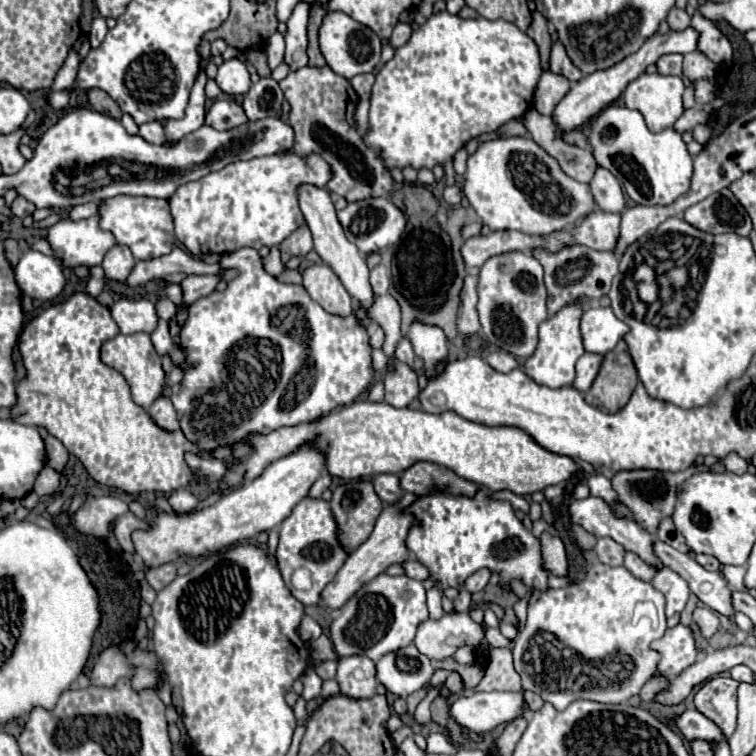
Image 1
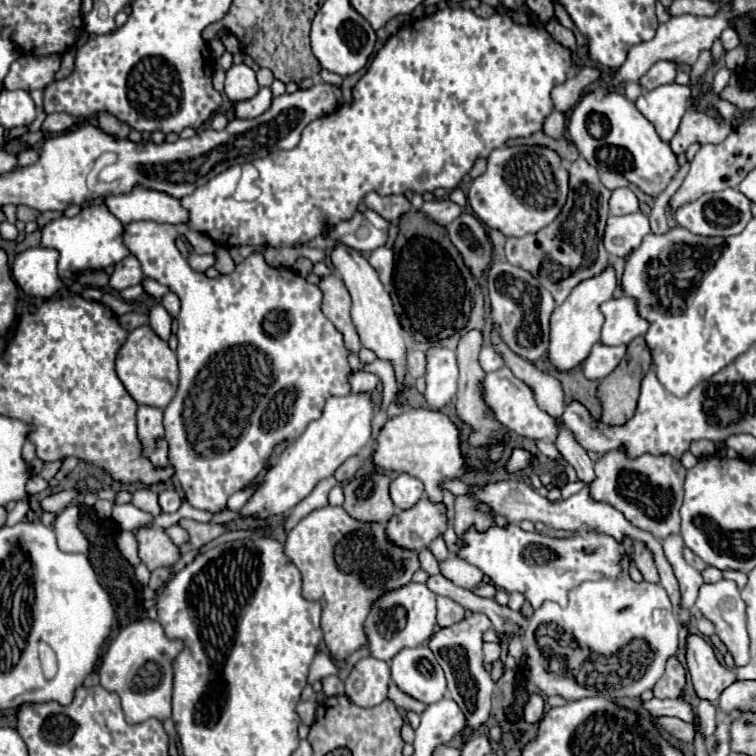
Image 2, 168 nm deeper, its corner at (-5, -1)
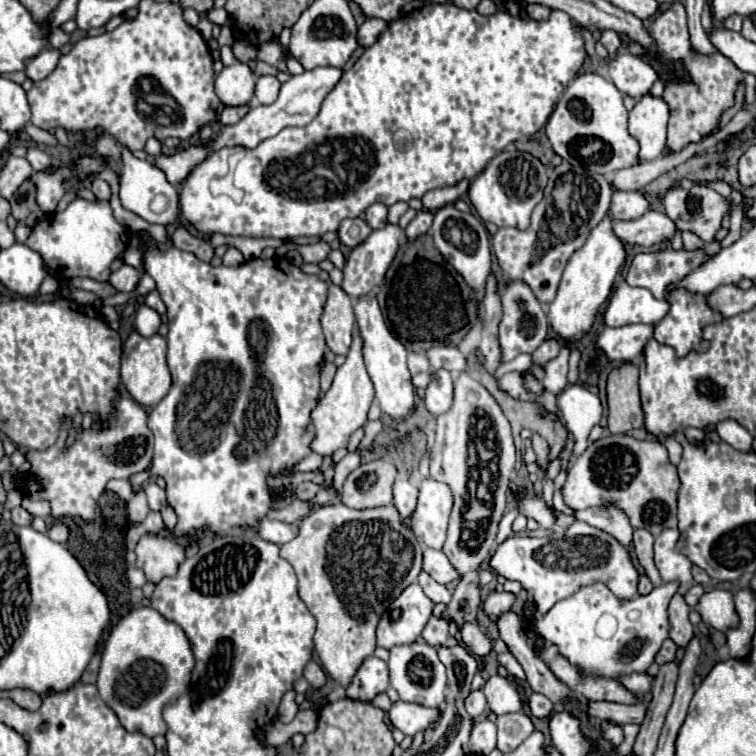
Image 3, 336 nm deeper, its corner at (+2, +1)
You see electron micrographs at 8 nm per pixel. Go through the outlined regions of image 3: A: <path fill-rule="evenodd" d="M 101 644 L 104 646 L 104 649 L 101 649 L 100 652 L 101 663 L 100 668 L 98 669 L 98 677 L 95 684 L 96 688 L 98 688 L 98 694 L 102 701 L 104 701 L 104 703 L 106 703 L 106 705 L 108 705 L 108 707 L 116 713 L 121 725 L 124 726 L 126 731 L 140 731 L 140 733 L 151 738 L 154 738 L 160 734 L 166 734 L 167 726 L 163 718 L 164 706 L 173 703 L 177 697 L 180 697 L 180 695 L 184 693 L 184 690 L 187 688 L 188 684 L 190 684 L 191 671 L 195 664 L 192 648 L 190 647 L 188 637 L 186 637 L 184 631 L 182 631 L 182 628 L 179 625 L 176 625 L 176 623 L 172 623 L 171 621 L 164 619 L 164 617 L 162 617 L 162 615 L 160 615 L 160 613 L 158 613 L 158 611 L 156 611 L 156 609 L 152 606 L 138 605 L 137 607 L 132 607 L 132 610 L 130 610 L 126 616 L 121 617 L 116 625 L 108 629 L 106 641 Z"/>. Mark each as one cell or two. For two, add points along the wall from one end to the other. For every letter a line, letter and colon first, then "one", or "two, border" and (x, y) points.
A: one

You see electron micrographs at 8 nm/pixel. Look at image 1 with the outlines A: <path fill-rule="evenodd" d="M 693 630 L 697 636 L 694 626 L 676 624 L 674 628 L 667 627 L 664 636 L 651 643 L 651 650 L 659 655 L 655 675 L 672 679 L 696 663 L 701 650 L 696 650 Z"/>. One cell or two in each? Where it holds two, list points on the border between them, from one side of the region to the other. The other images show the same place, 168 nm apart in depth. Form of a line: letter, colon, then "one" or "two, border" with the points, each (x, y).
A: one

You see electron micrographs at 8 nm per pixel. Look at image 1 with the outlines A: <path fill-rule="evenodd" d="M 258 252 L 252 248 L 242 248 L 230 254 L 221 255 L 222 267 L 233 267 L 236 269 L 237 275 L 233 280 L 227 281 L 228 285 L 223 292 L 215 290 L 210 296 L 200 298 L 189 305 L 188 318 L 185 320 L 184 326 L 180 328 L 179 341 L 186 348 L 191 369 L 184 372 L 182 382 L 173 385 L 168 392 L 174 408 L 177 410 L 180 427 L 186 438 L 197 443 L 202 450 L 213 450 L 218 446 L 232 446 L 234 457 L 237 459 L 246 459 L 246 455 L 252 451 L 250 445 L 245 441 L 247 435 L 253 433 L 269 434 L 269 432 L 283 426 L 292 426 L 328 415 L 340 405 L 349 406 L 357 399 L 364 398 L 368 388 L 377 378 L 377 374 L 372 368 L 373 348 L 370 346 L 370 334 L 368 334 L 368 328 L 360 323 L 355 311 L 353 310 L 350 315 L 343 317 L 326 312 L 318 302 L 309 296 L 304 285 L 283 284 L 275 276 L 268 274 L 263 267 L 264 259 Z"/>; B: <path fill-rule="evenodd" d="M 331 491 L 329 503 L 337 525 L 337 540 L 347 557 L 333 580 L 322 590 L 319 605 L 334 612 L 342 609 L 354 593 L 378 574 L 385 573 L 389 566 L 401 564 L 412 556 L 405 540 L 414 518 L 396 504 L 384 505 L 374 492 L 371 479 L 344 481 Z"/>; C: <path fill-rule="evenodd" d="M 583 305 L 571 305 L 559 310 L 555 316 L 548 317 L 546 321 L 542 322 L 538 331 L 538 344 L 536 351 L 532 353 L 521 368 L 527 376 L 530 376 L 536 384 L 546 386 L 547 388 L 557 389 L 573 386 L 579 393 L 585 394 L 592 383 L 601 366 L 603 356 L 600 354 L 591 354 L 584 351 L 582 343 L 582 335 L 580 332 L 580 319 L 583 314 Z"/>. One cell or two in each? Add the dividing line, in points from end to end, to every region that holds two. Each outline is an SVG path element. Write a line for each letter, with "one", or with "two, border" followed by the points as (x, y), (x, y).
A: one
B: two, border (385, 505), (377, 515), (366, 539), (347, 554)
C: two, border (585, 353), (575, 364), (573, 385)

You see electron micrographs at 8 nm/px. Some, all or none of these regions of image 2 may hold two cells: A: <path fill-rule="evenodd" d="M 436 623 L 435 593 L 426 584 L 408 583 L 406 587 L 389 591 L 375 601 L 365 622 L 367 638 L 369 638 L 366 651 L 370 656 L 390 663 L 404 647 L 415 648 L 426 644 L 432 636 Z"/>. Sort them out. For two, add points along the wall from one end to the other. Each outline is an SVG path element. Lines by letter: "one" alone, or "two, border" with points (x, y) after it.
A: one

